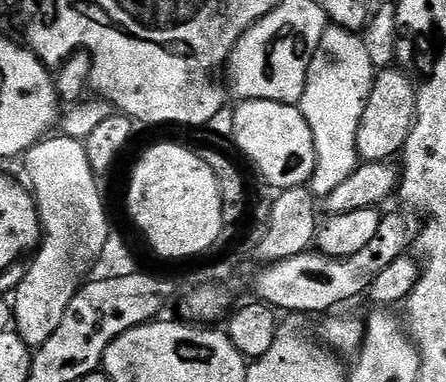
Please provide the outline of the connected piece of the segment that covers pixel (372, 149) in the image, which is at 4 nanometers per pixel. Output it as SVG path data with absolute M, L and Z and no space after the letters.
M395 67L384 68L376 76L367 106L361 115L361 127L357 127L357 151L360 158L367 163L390 162L398 158L402 154L404 145L407 144L414 123L415 87L410 76Z

